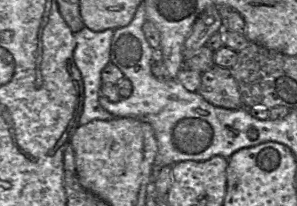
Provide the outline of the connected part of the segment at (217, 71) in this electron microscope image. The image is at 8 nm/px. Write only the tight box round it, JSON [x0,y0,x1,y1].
[197,65,243,110]

